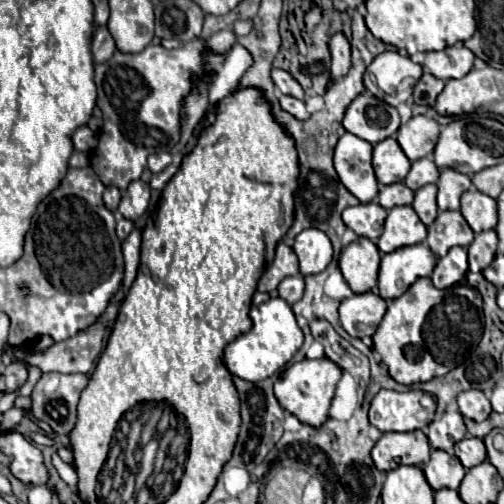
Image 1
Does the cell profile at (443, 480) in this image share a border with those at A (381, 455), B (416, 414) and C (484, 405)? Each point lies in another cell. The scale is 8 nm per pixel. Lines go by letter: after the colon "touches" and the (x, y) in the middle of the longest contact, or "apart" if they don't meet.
A: touches (428, 460)
B: apart
C: apart

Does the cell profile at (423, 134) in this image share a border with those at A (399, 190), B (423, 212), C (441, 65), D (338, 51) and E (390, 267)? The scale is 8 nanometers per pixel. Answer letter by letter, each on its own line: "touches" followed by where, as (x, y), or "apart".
A: apart
B: apart
C: apart
D: apart
E: apart

